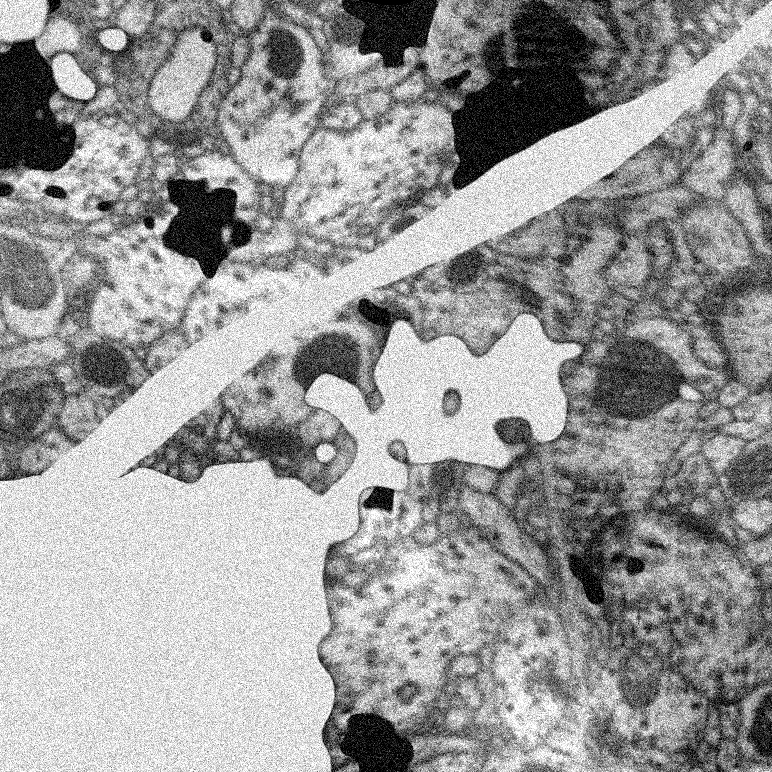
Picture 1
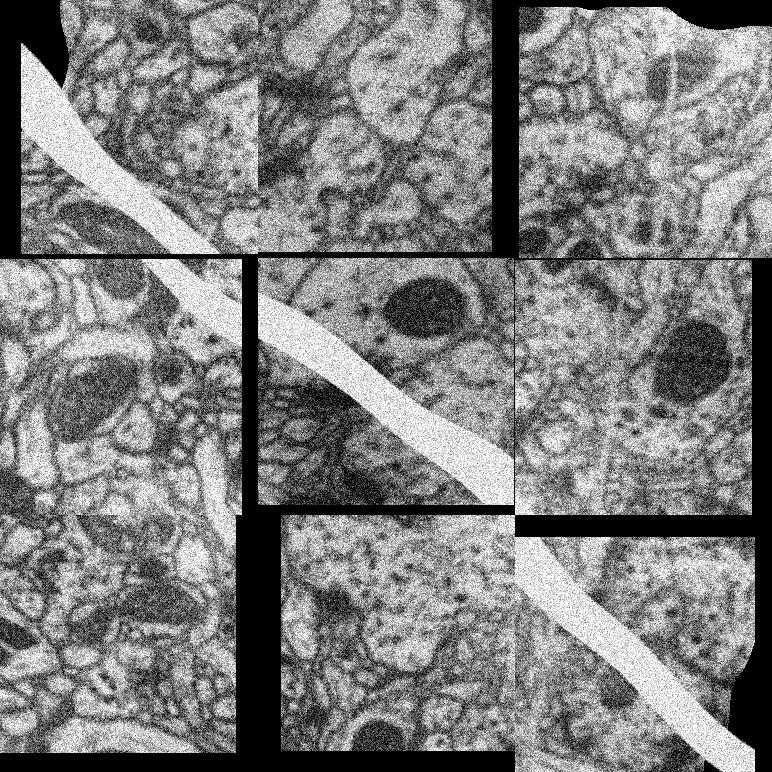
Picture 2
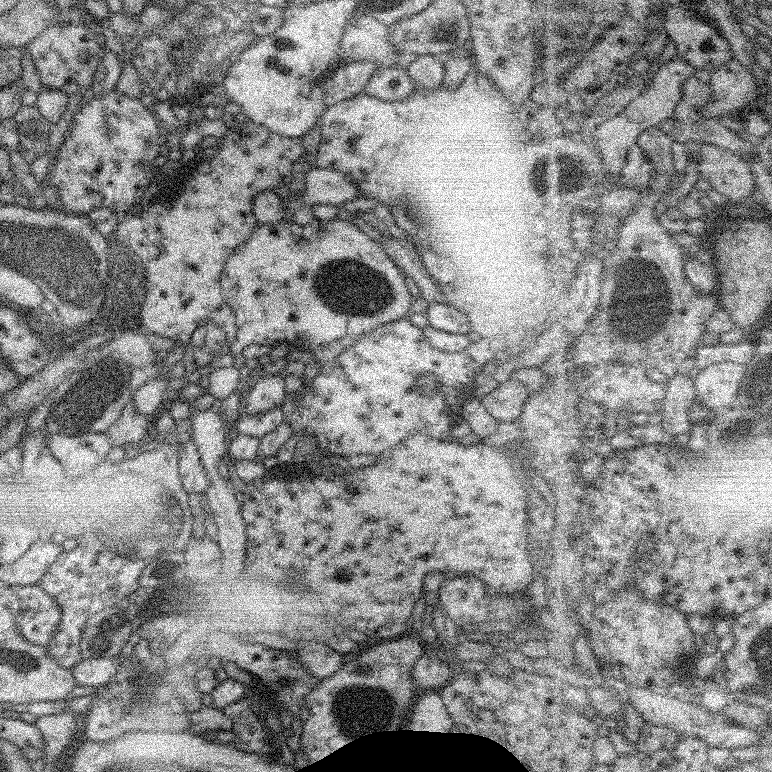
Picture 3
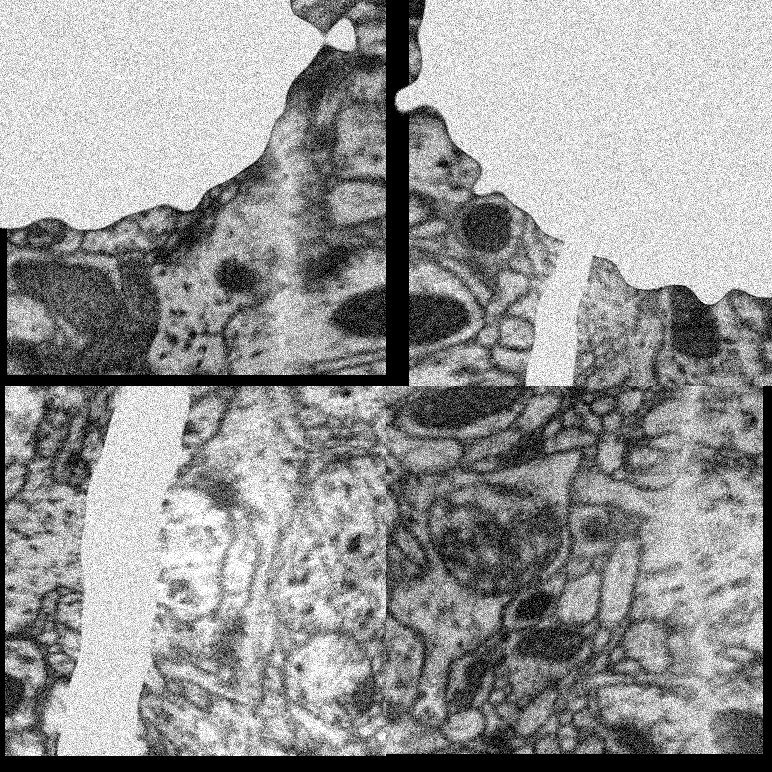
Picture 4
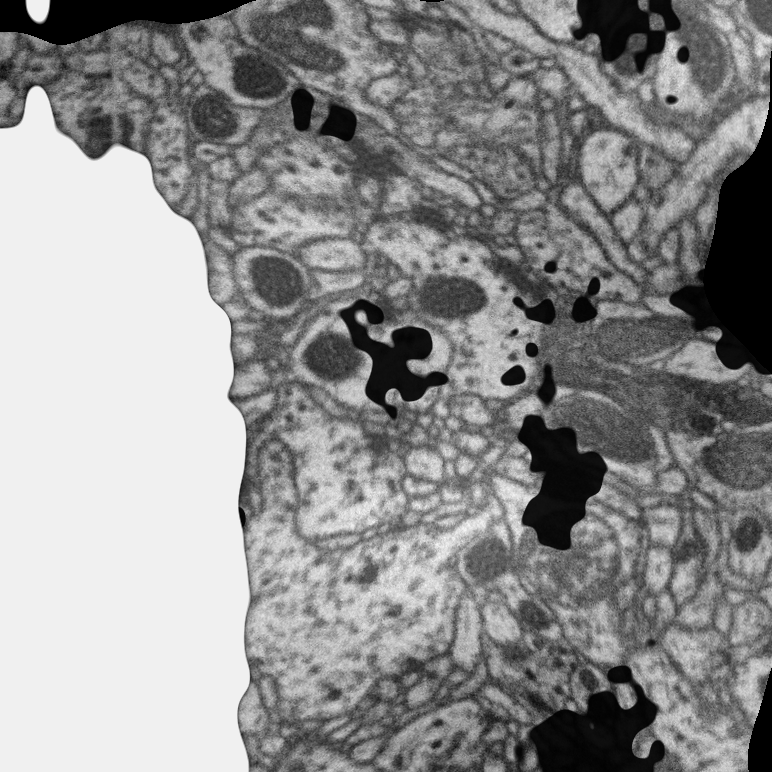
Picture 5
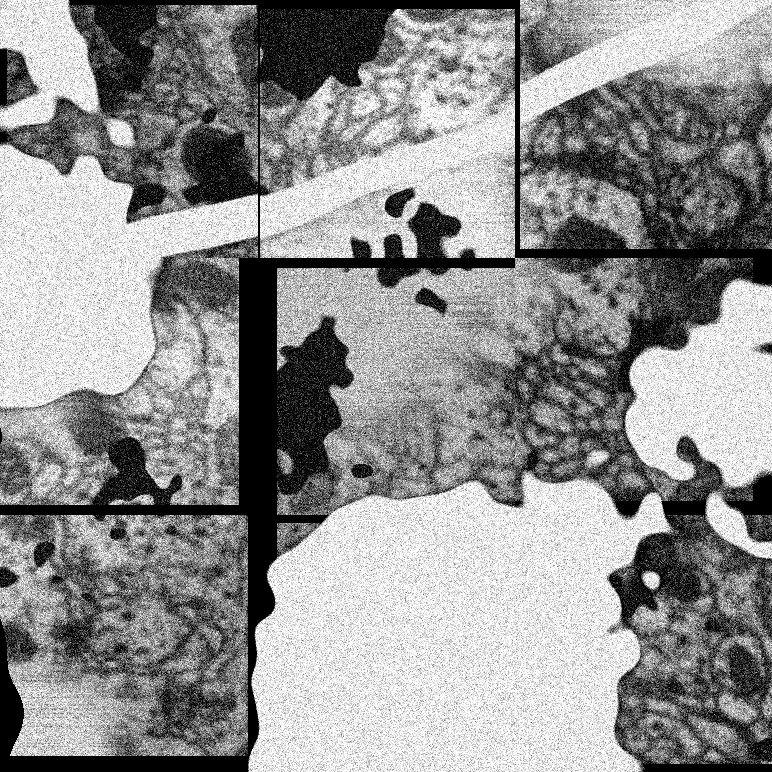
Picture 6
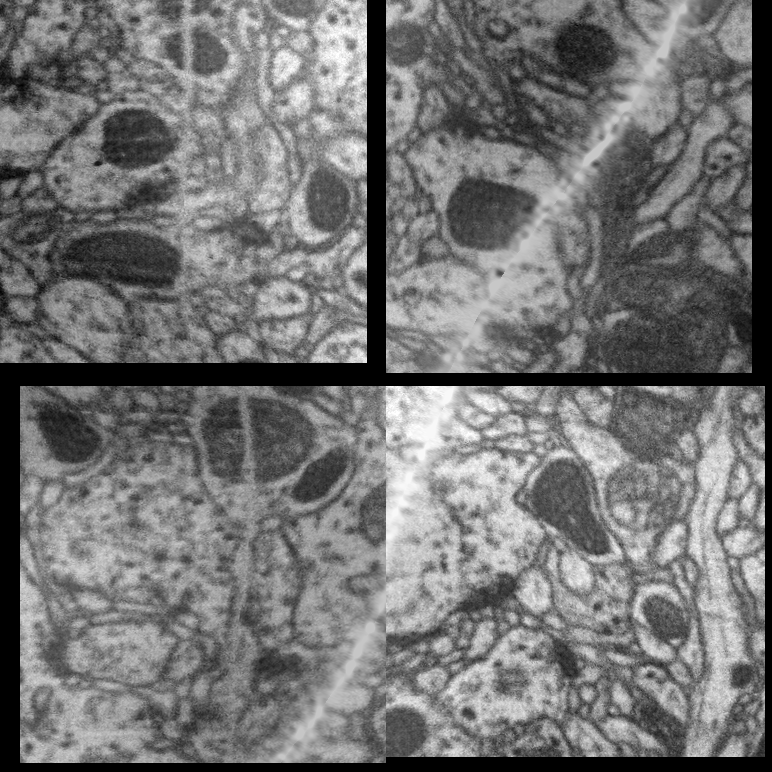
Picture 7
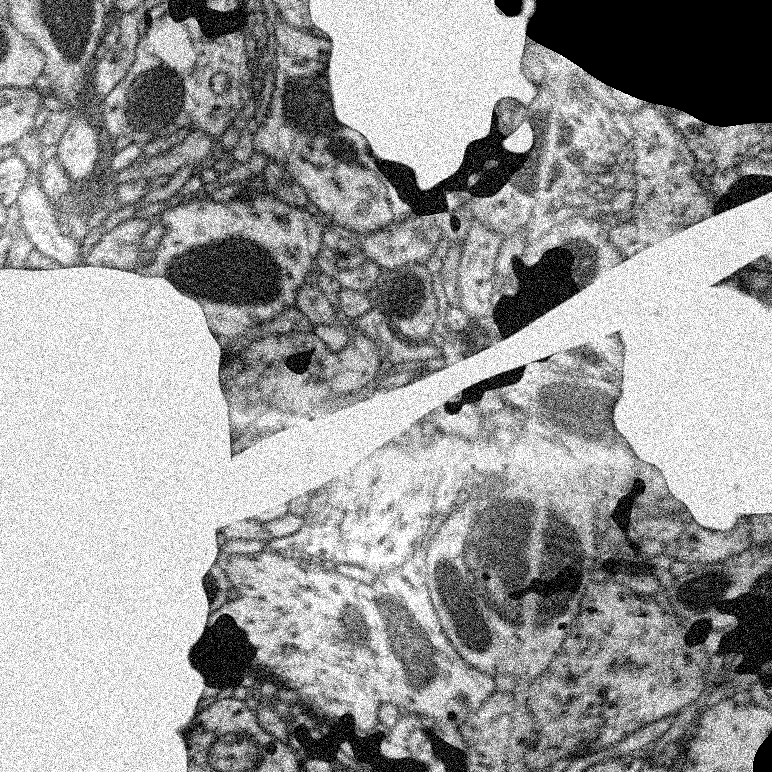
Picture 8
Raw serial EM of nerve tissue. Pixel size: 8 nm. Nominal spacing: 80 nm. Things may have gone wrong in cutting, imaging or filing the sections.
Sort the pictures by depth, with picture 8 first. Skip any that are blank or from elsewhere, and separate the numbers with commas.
8, 7, 6, 5, 4, 3, 2, 1

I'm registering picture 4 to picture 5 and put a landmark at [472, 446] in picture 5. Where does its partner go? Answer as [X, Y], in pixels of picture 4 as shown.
[611, 408]

